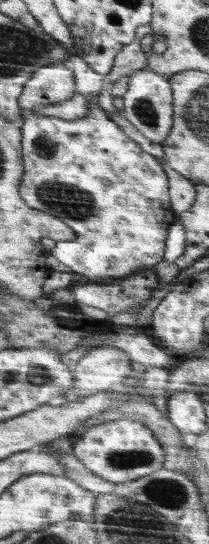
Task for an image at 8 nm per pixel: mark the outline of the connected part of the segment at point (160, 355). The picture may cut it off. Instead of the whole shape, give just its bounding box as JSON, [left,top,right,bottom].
[62,325,183,369]

